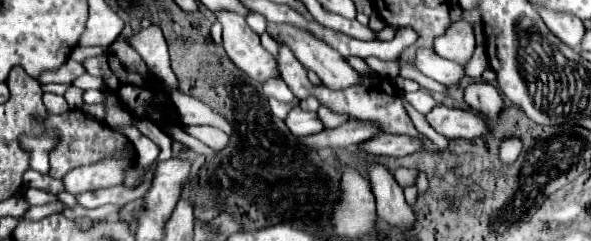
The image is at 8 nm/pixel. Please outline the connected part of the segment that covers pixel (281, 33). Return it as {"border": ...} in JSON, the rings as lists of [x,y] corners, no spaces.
{"border":[[[267,20],[267,34],[269,34],[275,42],[281,42],[281,44],[285,44],[289,50],[293,50],[295,58],[297,58],[307,70],[313,70],[313,72],[321,78],[321,82],[323,82],[325,86],[329,86],[329,88],[333,88],[333,90],[343,90],[345,86],[353,86],[353,84],[359,82],[359,74],[341,58],[341,54],[339,54],[335,48],[327,46],[327,44],[325,44],[321,38],[317,38],[313,32],[309,32],[309,30],[305,30],[305,28],[297,28],[297,26],[293,26],[293,24],[285,24],[285,22],[277,24],[277,22],[269,22],[269,20]]]}

